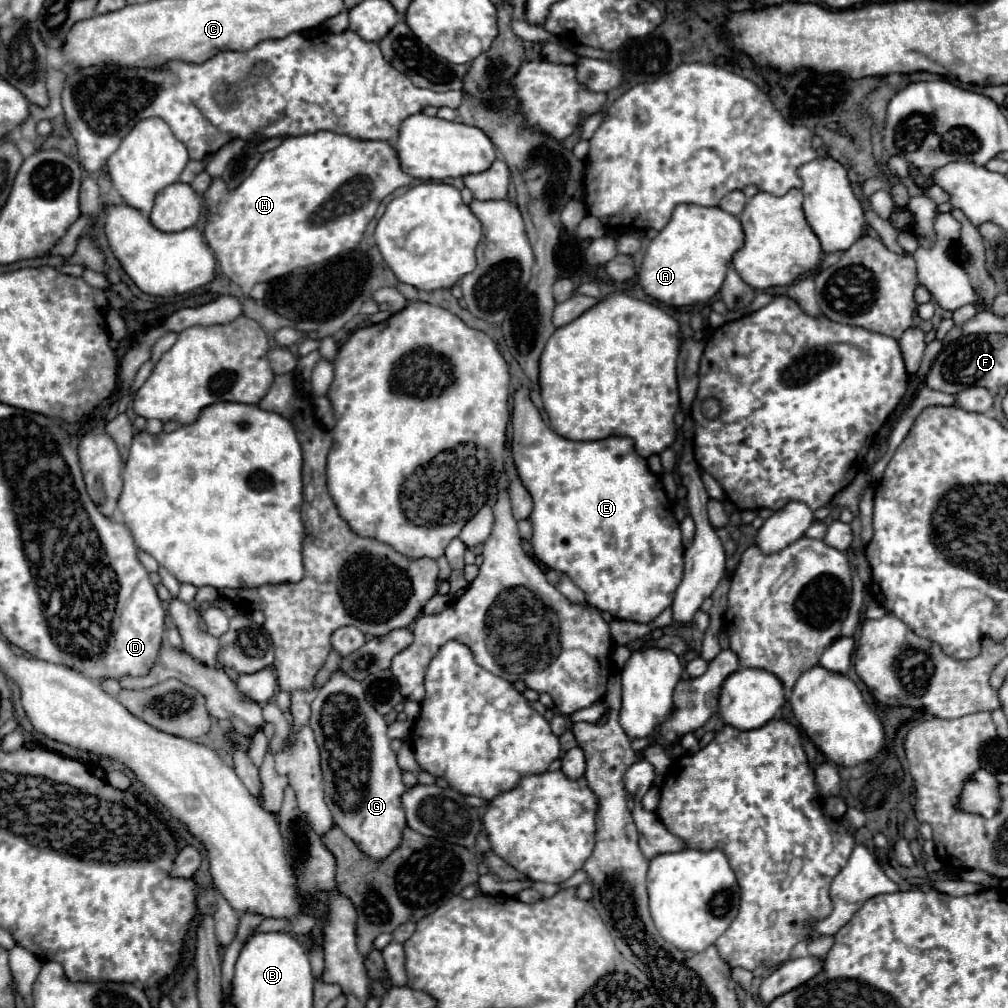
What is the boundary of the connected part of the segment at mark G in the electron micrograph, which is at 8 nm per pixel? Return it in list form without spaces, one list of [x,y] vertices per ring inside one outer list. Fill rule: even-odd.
[[[334,671],[312,701],[310,727],[316,735],[316,743],[322,755],[324,797],[334,817],[334,825],[338,825],[358,845],[358,849],[366,853],[366,857],[370,857],[372,861],[384,861],[394,849],[398,849],[398,845],[402,843],[402,833],[408,827],[402,809],[402,795],[406,787],[402,783],[402,769],[396,763],[396,753],[392,751],[390,739],[386,735],[388,725],[384,717],[366,701],[360,681]]]

